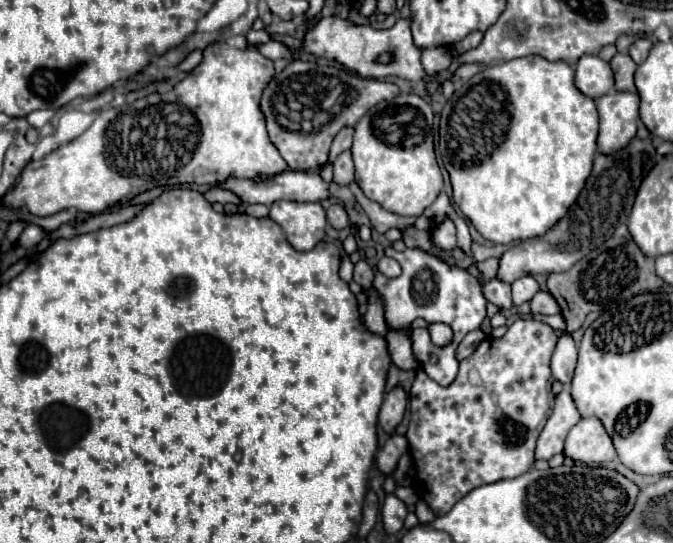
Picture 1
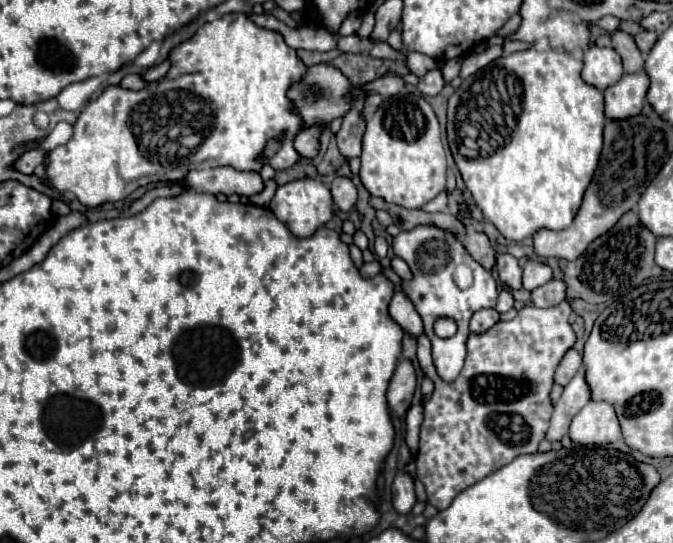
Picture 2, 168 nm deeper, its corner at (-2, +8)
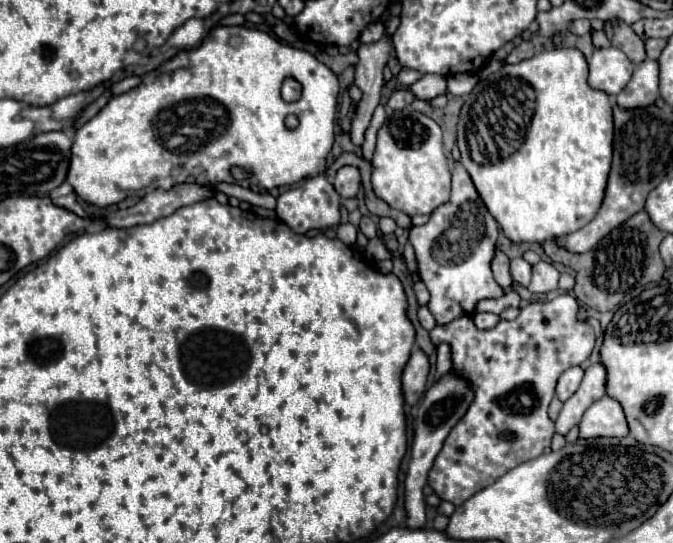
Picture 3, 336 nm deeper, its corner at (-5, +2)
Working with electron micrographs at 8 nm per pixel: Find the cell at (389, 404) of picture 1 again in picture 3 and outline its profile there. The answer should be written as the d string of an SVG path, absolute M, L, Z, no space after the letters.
M415 349L403 369L405 405L417 405L417 401L423 397L427 375L429 375L429 361L423 351Z

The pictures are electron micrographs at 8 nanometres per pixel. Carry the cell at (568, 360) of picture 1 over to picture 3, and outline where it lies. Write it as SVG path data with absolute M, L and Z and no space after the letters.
M579 365L567 369L567 371L559 377L559 381L557 381L557 397L559 397L561 401L569 399L569 397L577 391L581 379L583 379L583 369L581 369Z

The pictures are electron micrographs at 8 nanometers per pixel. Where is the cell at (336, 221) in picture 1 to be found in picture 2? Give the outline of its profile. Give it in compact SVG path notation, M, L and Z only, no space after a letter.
M336 175L334 181L330 183L330 191L334 197L334 203L338 205L340 211L350 211L356 203L356 187L348 177Z

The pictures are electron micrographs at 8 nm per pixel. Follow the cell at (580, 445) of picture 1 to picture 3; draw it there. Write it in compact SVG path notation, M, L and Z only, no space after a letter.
M601 397L593 403L581 423L579 423L579 439L593 439L593 437L627 437L627 421L623 415L621 405L611 397Z

